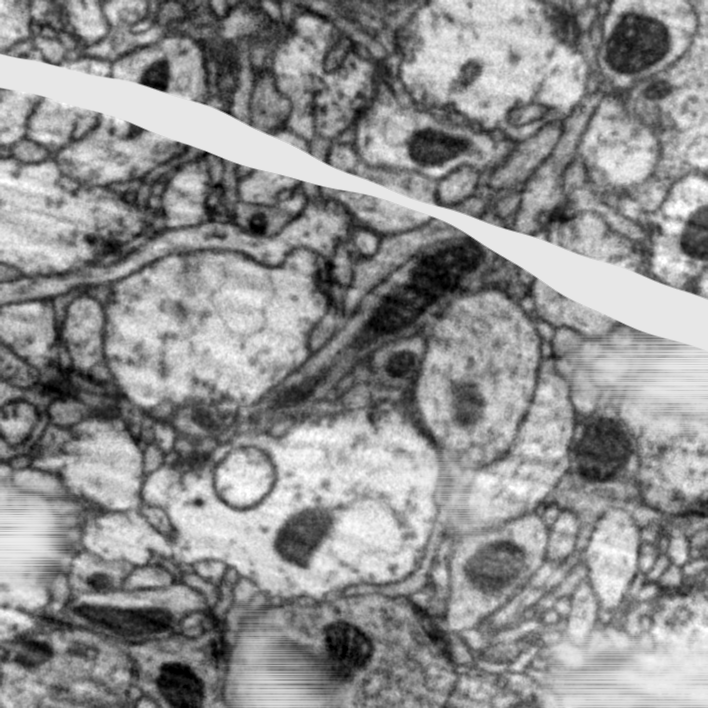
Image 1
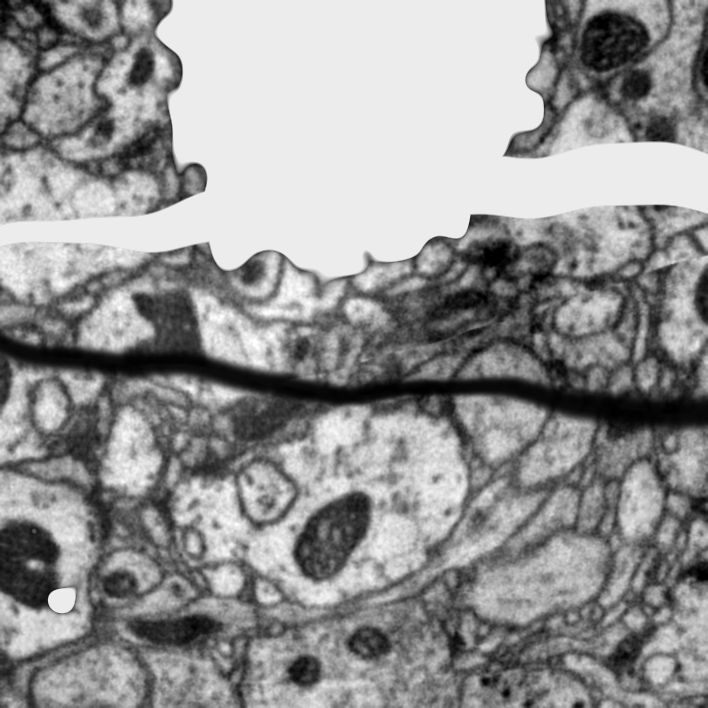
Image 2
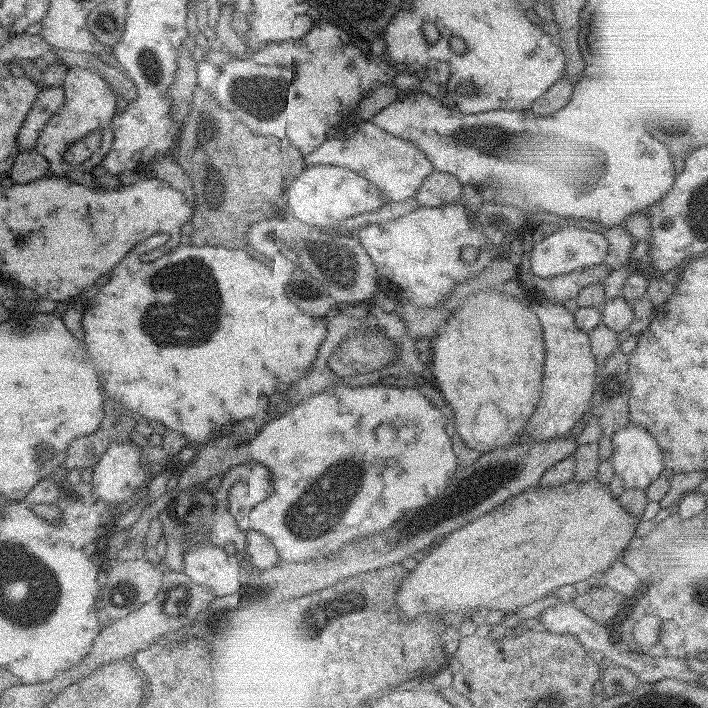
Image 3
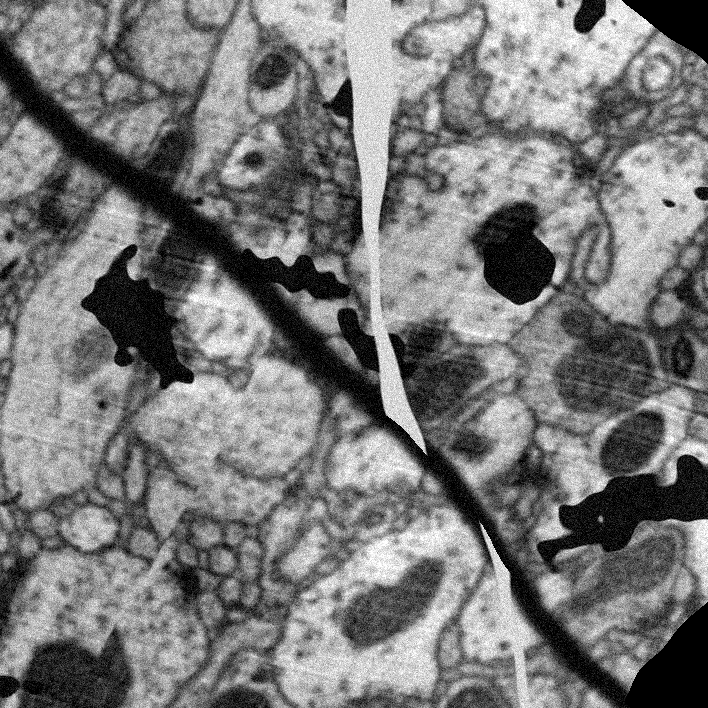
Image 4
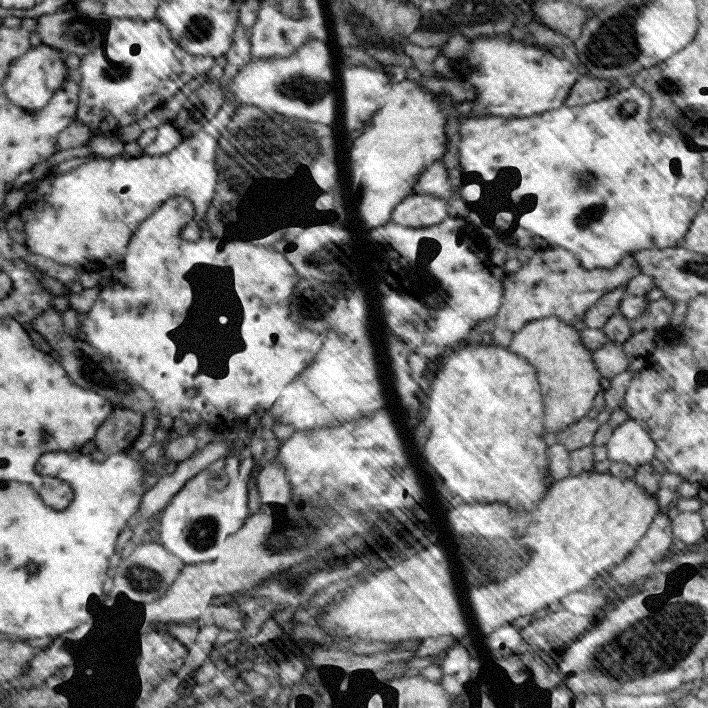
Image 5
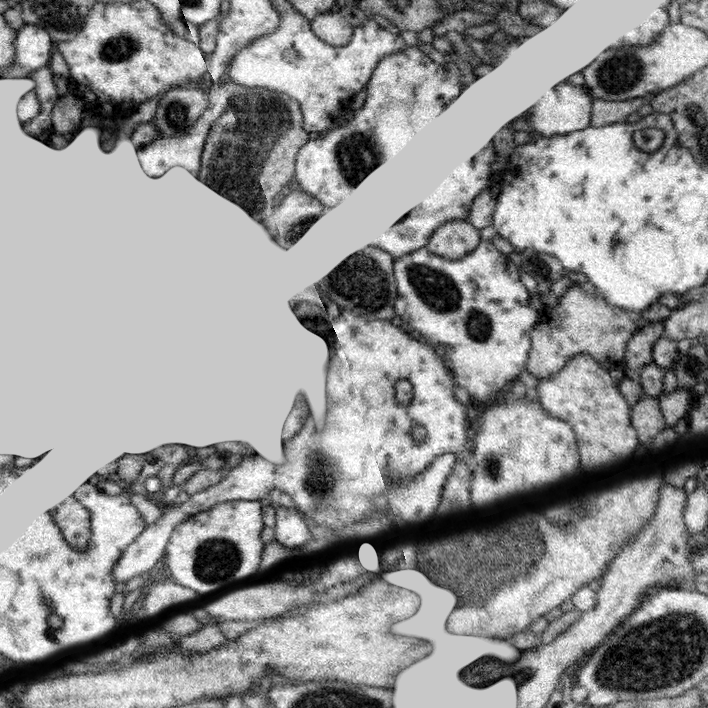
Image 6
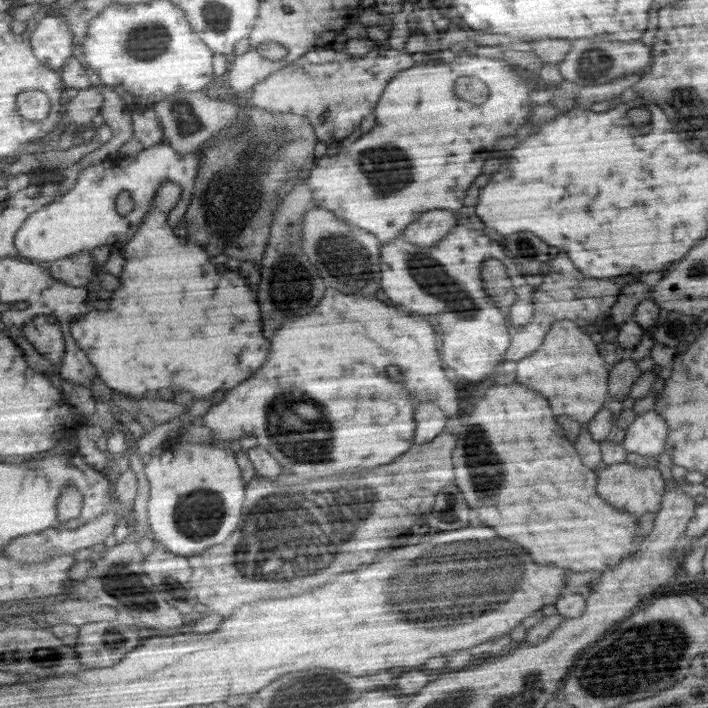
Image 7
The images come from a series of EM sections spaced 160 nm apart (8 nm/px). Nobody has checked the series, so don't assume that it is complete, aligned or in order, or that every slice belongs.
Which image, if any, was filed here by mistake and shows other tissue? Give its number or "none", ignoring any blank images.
none

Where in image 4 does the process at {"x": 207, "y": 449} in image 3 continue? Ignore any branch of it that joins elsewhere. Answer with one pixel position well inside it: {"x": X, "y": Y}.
{"x": 324, "y": 195}

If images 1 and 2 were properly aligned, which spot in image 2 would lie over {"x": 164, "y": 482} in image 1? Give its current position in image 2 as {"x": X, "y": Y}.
{"x": 189, "y": 483}

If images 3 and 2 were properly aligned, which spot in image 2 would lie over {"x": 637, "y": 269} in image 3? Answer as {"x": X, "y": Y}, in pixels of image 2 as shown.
{"x": 654, "y": 348}

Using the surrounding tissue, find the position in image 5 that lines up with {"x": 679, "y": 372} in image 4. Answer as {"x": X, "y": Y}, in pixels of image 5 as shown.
{"x": 218, "y": 93}

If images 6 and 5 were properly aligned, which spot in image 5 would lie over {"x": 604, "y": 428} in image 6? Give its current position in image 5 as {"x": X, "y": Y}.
{"x": 570, "y": 375}

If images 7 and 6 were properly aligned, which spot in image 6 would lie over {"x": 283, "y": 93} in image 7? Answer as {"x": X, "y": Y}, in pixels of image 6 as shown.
{"x": 269, "y": 73}

